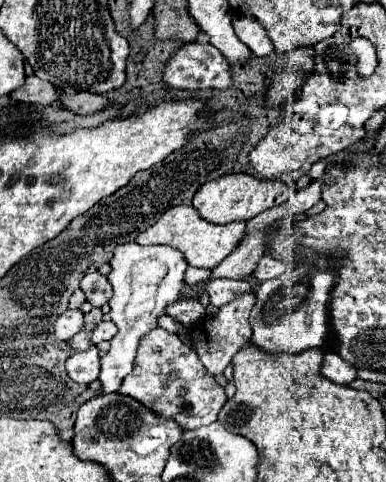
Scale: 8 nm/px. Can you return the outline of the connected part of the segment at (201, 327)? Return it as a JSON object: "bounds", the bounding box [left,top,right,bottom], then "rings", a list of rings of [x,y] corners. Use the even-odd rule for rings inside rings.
{"bounds":[187,292,255,376],"rings":[[[245,292],[243,296],[237,296],[231,300],[231,304],[225,304],[217,310],[213,316],[205,316],[201,322],[187,328],[189,346],[195,350],[199,360],[203,362],[209,376],[219,376],[225,372],[225,368],[231,362],[231,356],[251,338],[251,326],[249,326],[249,312],[255,306],[255,292]]]}

